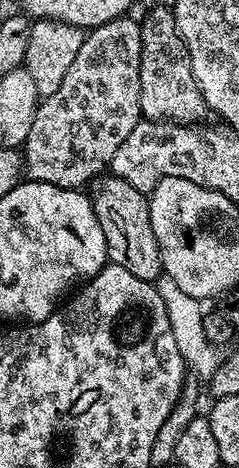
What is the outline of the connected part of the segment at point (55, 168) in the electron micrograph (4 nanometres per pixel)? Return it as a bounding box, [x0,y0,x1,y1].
[22,16,141,189]

